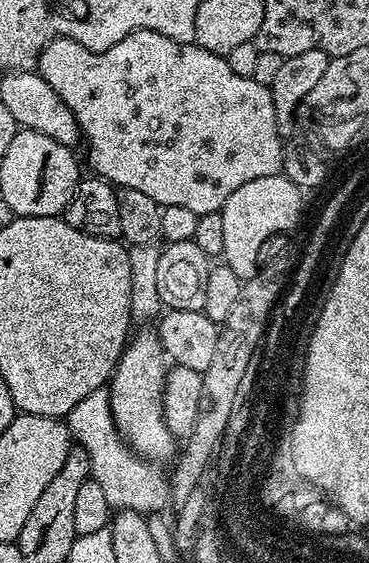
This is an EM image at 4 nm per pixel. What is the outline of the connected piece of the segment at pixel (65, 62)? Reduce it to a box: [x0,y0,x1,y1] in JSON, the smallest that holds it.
[38,29,285,214]

